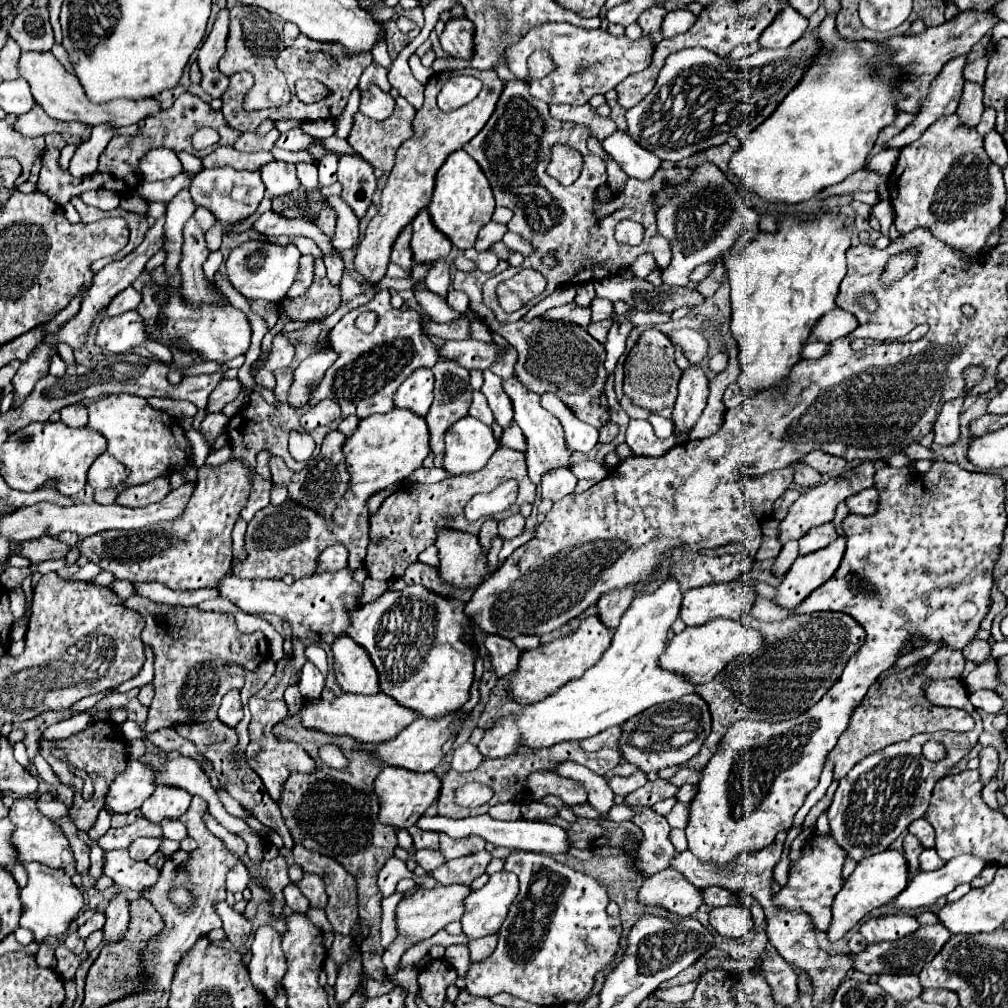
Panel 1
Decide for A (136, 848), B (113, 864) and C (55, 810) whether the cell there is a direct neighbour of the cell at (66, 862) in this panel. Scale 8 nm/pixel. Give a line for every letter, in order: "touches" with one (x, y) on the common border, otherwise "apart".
A: apart
B: apart
C: touches (41, 812)

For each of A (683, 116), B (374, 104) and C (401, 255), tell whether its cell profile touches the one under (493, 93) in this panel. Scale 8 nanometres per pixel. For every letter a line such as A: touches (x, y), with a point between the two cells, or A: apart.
A: apart
B: apart
C: touches (395, 240)

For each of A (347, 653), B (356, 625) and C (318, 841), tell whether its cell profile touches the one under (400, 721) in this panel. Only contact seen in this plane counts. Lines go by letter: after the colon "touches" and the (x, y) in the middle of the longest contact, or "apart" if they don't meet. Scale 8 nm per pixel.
A: touches (361, 694)
B: touches (399, 703)
C: touches (325, 733)

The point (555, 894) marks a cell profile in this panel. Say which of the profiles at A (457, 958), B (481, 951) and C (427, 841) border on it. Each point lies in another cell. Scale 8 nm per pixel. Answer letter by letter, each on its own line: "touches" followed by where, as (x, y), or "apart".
A: touches (468, 969)
B: touches (491, 953)
C: apart

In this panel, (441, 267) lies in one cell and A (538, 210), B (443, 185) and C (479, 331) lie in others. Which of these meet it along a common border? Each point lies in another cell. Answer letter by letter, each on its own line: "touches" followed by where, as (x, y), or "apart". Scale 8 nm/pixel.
A: apart
B: apart
C: apart

